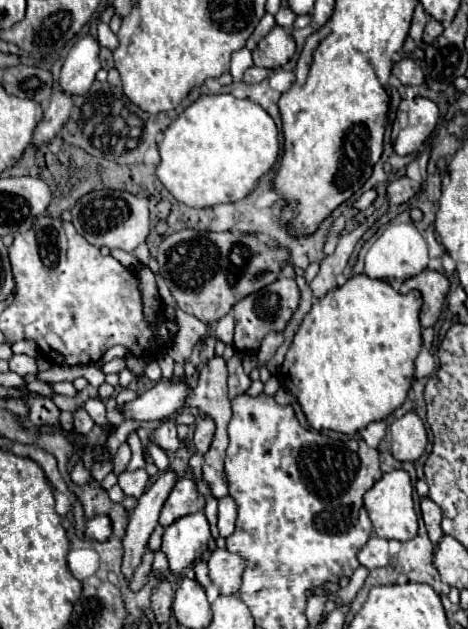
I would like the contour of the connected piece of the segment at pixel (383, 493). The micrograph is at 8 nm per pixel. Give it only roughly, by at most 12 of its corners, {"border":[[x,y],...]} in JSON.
{"border":[[407,471],[385,473],[365,509],[383,539],[417,535]]}

